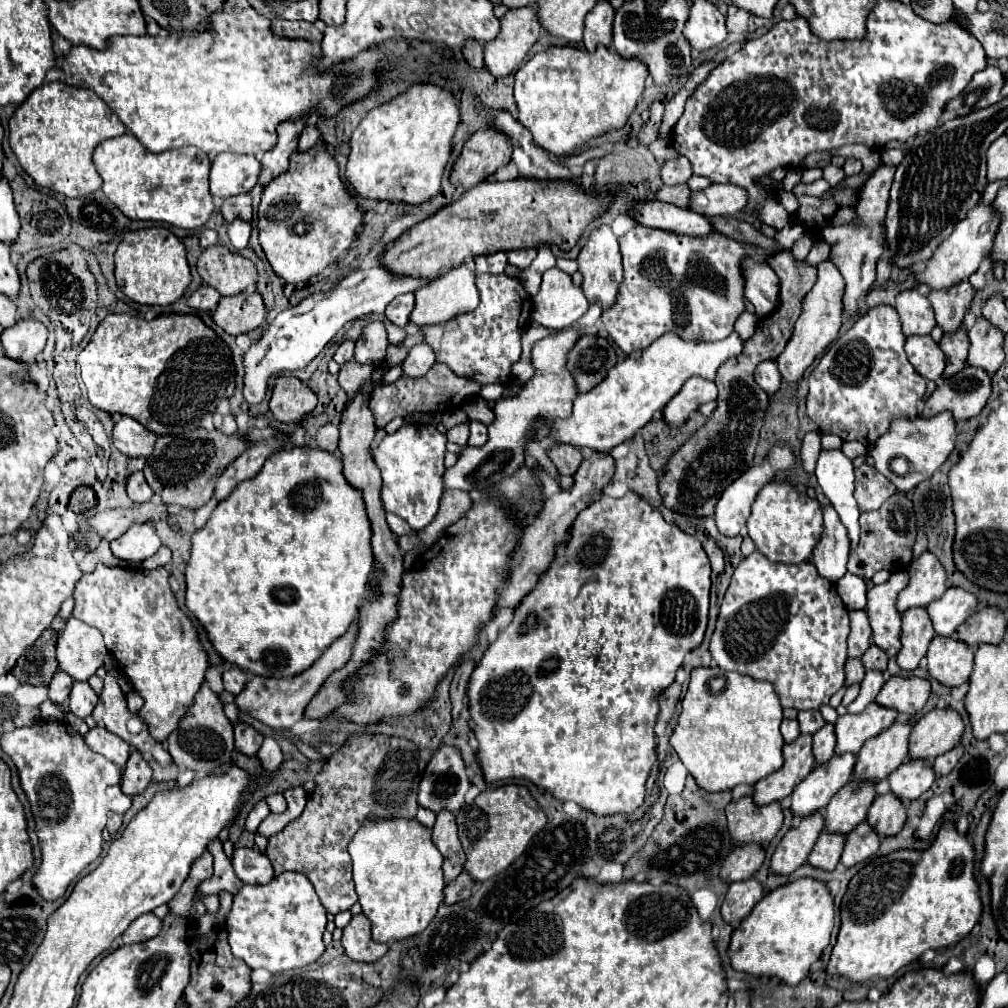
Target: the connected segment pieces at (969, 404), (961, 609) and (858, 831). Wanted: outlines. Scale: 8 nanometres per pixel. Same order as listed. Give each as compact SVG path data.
M966 366L952 378L946 378L926 400L922 418L932 418L940 412L950 412L954 420L970 420L982 412L992 392L990 376L980 370Z
M948 588L942 594L942 598L926 606L926 612L938 636L952 636L956 628L962 622L966 622L970 614L974 614L976 606L978 606L978 600L974 594L962 588Z
M862 822L846 836L846 844L844 844L840 862L846 868L850 868L870 858L878 850L878 846L880 846L880 836L868 826L868 822Z

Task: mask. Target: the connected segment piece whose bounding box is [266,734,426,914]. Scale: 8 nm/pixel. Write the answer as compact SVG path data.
M350 734L346 744L314 776L316 788L308 796L304 812L268 840L266 856L274 866L274 874L300 872L312 882L326 912L350 910L358 900L346 850L350 838L366 820L416 818L416 794L424 768L426 762L422 762L412 740L386 734Z

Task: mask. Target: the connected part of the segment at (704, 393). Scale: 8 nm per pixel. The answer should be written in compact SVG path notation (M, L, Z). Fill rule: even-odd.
M688 378L682 384L682 390L666 404L664 418L666 422L678 426L690 416L690 412L696 412L700 404L708 400L716 400L716 396L718 396L718 388L714 382L704 378Z

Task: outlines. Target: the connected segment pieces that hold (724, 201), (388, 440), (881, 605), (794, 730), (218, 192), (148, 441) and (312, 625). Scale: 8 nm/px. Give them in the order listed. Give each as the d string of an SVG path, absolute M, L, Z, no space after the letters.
M710 184L706 190L692 192L690 210L704 216L738 214L746 208L748 194L742 186L734 184Z
M404 424L398 432L386 434L384 440L372 450L372 458L382 472L380 494L384 510L404 518L416 532L426 528L438 512L438 500L444 492L446 442L446 436L434 426Z
M896 570L888 582L874 586L868 592L868 604L864 612L868 614L872 628L872 644L894 656L900 650L900 614L896 610L896 596L908 584L904 570Z
M784 720L784 722L782 722L782 726L780 726L780 732L782 732L782 738L784 738L784 742L786 742L786 744L788 744L788 742L792 742L792 740L796 740L796 738L800 736L798 722L796 722L796 720Z
M218 154L210 170L210 192L218 198L250 192L260 174L260 162L246 154Z
M122 416L116 424L114 424L114 432L112 432L112 442L114 446L134 458L134 456L150 456L154 442L156 442L156 434L146 430L140 422Z
M294 446L292 450L280 450L278 454L272 454L264 468L256 478L250 478L234 488L234 492L222 500L204 528L200 528L192 536L192 554L186 564L186 608L200 620L204 626L208 640L212 642L214 650L230 664L236 664L242 670L248 670L256 676L264 678L292 678L296 674L302 674L308 670L322 652L338 640L342 634L346 634L350 622L356 618L358 604L362 602L362 596L366 594L366 584L370 580L372 568L374 568L374 554L370 546L372 528L366 518L366 506L362 502L362 494L352 488L346 478L342 478L342 460L340 456L334 456L330 452L318 450L318 448L306 448L306 446Z

